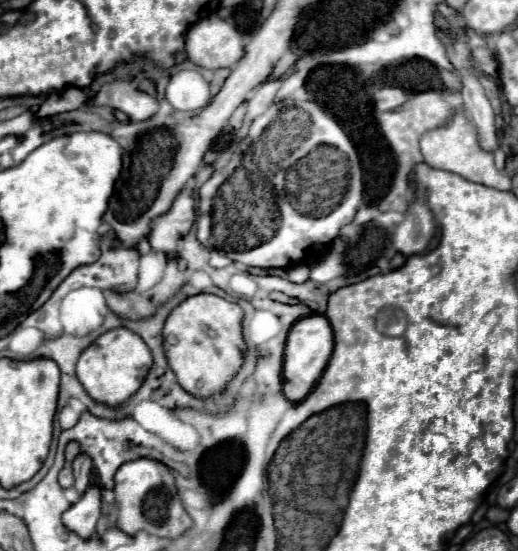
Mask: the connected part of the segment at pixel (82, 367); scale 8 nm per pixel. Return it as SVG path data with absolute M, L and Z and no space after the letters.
M126 327L110 329L102 333L90 347L86 347L76 363L76 373L84 389L94 401L106 405L120 405L138 391L148 369L152 365L152 353L140 335Z

